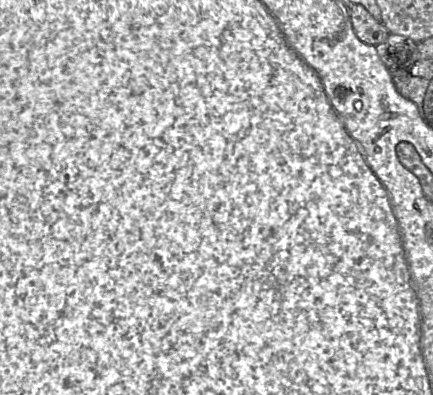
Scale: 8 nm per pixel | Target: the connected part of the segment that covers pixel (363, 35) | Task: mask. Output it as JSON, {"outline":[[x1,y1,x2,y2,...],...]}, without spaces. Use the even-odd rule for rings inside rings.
{"outline":[[350,4,349,12,353,30,359,40,373,46,386,42,390,32,362,5]]}

